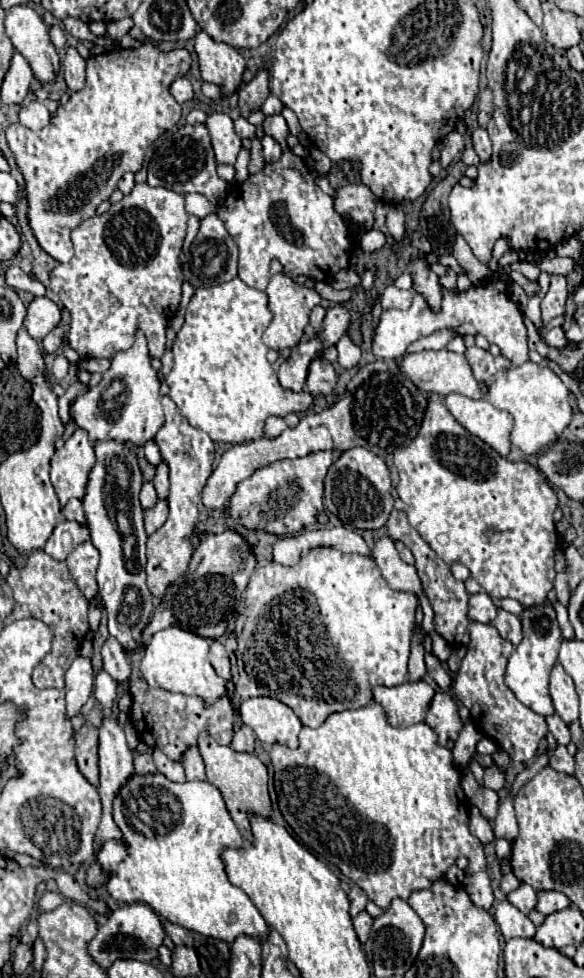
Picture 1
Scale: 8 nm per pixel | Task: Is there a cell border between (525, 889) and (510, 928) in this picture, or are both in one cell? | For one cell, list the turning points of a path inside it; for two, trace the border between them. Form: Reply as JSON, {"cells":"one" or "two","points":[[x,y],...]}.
{"cells":"two","points":[[506,899],[511,904],[513,904],[515,908],[518,908],[521,912],[523,912],[523,914],[527,915]]}

